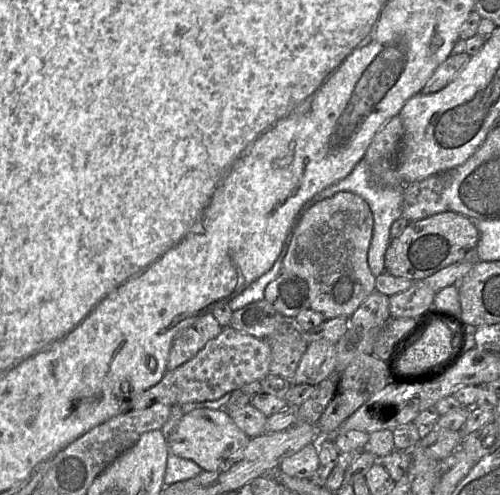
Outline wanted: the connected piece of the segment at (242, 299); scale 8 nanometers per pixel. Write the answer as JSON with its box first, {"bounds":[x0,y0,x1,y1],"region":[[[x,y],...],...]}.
{"bounds":[228,213,301,312],"region":[[[301,213],[294,219],[293,223],[291,224],[288,230],[289,236],[287,239],[285,239],[283,243],[283,249],[281,250],[272,268],[256,281],[254,281],[242,293],[228,302],[228,305],[233,312],[243,308],[250,303],[264,299],[264,293],[267,285],[271,281],[275,280],[279,274],[281,274],[283,259],[287,254],[289,244],[291,242],[294,230],[299,222],[300,216]]]}

